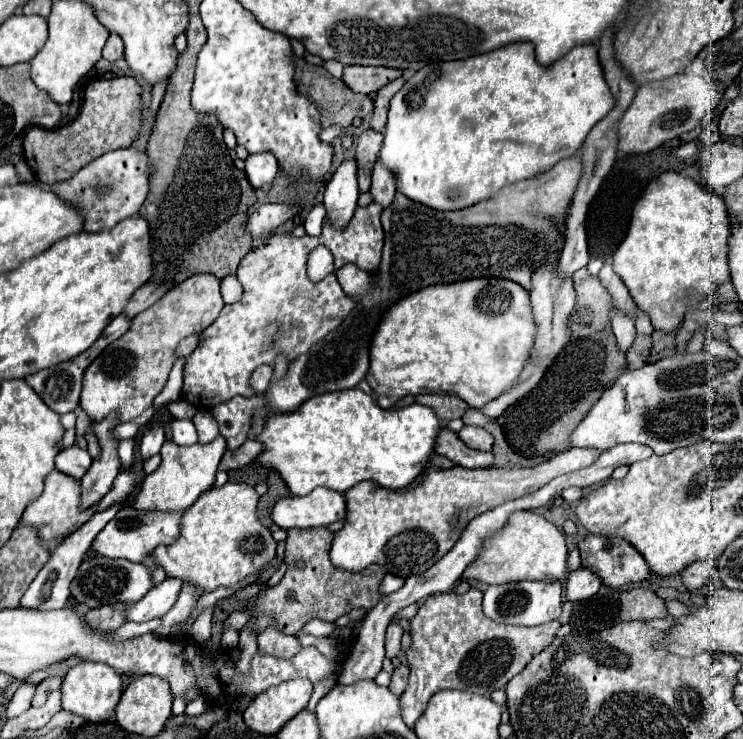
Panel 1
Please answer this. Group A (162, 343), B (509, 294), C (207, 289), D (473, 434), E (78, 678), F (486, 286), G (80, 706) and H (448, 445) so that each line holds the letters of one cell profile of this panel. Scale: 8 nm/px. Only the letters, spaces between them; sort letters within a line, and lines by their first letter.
A C
B F
D
E G
H

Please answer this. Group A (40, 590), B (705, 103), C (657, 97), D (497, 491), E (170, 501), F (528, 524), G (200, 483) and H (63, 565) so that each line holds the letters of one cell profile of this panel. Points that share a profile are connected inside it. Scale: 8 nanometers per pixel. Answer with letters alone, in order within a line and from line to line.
A H
B C
D
E G
F

